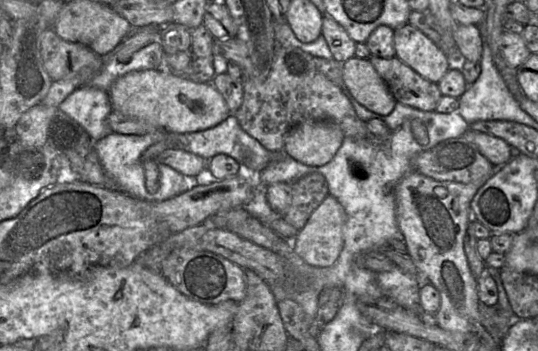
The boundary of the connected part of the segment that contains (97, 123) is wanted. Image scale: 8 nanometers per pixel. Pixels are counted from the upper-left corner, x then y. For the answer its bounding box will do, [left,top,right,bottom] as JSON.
[59,86,113,142]

